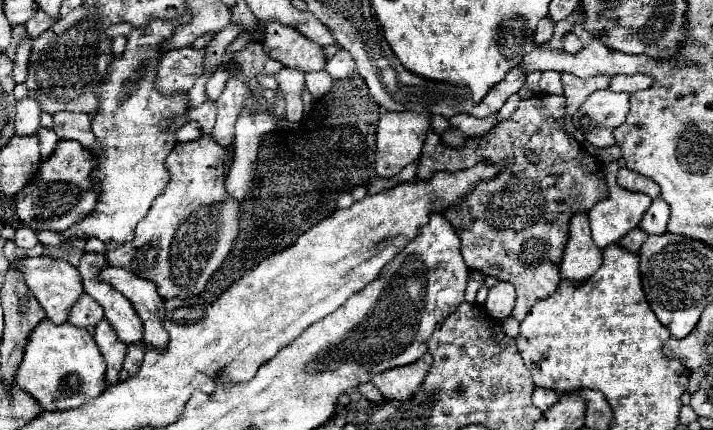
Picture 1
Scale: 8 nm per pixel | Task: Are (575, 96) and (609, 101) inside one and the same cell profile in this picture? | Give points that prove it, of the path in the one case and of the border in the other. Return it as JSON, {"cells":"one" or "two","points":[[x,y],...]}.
{"cells":"two","points":[[585,141],[585,136],[582,132],[576,130],[572,124],[571,117],[590,97],[592,92],[609,88]]}

